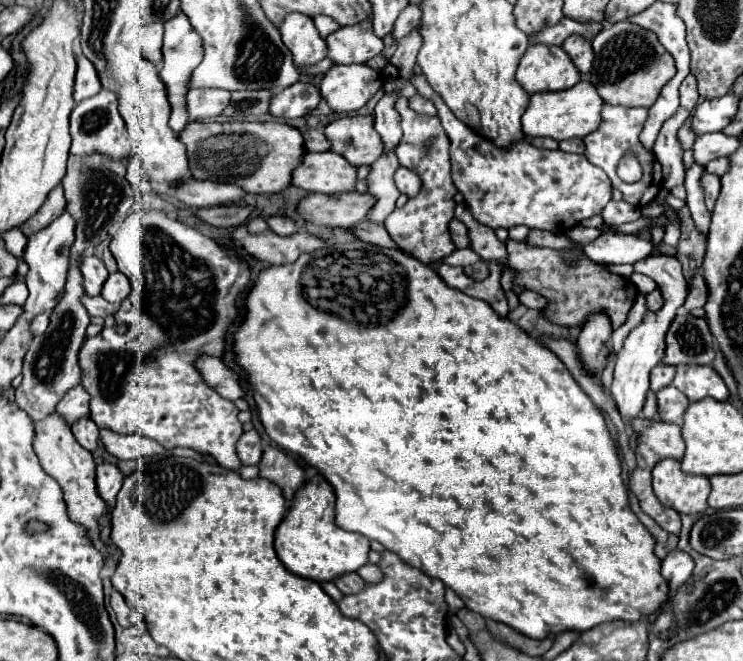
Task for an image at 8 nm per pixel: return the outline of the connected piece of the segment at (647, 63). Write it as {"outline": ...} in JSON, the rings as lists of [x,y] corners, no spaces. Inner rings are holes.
{"outline":[[[622,21],[602,29],[592,39],[592,47],[596,59],[590,71],[590,81],[608,105],[648,109],[656,103],[660,89],[676,75],[674,57],[662,47],[658,37],[634,23]]]}

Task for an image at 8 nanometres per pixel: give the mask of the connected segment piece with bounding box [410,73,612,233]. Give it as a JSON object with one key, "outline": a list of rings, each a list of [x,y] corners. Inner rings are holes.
{"outline":[[[412,73],[410,83],[422,97],[436,105],[442,127],[450,137],[452,181],[480,223],[492,229],[526,225],[552,233],[566,233],[580,221],[598,215],[612,199],[610,179],[584,155],[570,155],[560,149],[536,149],[526,141],[502,151],[490,145],[490,141],[478,137],[474,131],[470,131],[470,127],[462,125],[462,121],[454,117],[422,73]]]}

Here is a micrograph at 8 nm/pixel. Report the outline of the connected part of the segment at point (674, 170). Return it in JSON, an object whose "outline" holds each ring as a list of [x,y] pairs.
{"outline":[[[680,107],[678,113],[674,117],[670,117],[670,121],[666,121],[666,125],[660,129],[658,139],[654,143],[654,153],[664,171],[664,187],[668,187],[668,189],[684,183],[684,171],[686,171],[684,161],[682,161],[684,149],[678,139],[678,129],[682,127],[682,123],[688,115],[690,115],[690,111]]]}

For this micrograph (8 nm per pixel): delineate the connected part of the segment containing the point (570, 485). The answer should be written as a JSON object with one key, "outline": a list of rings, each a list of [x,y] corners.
{"outline":[[[354,241],[354,245],[336,245],[334,249],[318,249],[318,253],[304,253],[302,257],[298,257],[298,261],[290,263],[290,265],[280,265],[280,267],[268,267],[266,271],[260,273],[254,289],[250,291],[248,299],[246,299],[246,319],[242,323],[242,327],[236,333],[236,357],[238,363],[244,367],[244,371],[248,373],[248,381],[250,387],[256,393],[256,403],[258,403],[258,411],[260,411],[260,419],[264,423],[266,433],[270,435],[270,439],[284,447],[290,453],[300,455],[308,465],[316,467],[326,479],[328,483],[332,483],[334,491],[336,491],[336,525],[340,529],[346,531],[358,531],[362,535],[366,535],[368,539],[376,539],[380,541],[388,551],[396,553],[406,565],[420,569],[422,573],[426,573],[432,579],[440,579],[446,587],[450,587],[456,595],[460,595],[460,599],[464,601],[464,605],[474,611],[480,613],[486,619],[504,623],[508,627],[512,627],[514,631],[530,637],[530,639],[546,639],[550,635],[560,635],[564,631],[574,631],[574,633],[584,633],[590,631],[598,625],[610,623],[610,621],[640,621],[642,617],[650,619],[652,615],[658,613],[658,609],[662,611],[668,601],[670,601],[670,585],[668,581],[662,577],[660,573],[660,565],[662,559],[654,553],[656,541],[650,535],[650,531],[638,521],[638,517],[632,513],[630,509],[630,501],[628,501],[628,489],[626,483],[622,479],[622,461],[618,457],[618,449],[614,445],[612,433],[608,431],[608,425],[604,421],[604,415],[600,413],[600,409],[594,405],[594,401],[578,387],[578,383],[574,381],[574,377],[570,375],[570,371],[566,369],[566,365],[562,365],[562,361],[558,361],[558,357],[554,357],[554,353],[550,353],[550,349],[538,345],[538,341],[534,341],[530,335],[526,335],[518,325],[514,325],[512,321],[504,321],[500,319],[492,307],[480,299],[474,299],[454,287],[448,287],[438,273],[420,263],[418,259],[406,257],[402,251],[394,251],[394,249],[382,249],[364,241]]]}

